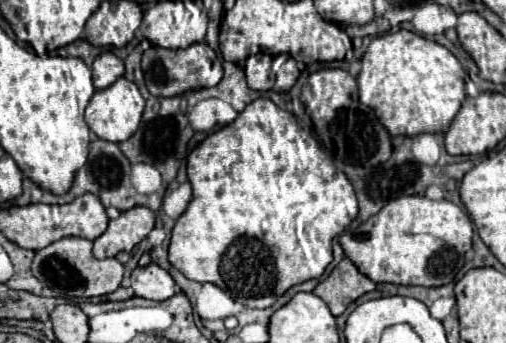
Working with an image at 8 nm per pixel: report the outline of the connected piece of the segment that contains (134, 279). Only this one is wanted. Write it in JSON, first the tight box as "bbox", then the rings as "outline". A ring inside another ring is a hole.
{"bbox":[130,264,176,300],"outline":[[[148,264],[144,268],[136,268],[130,276],[130,284],[136,296],[146,300],[166,300],[174,296],[176,284],[172,276],[160,268],[158,264]]]}

